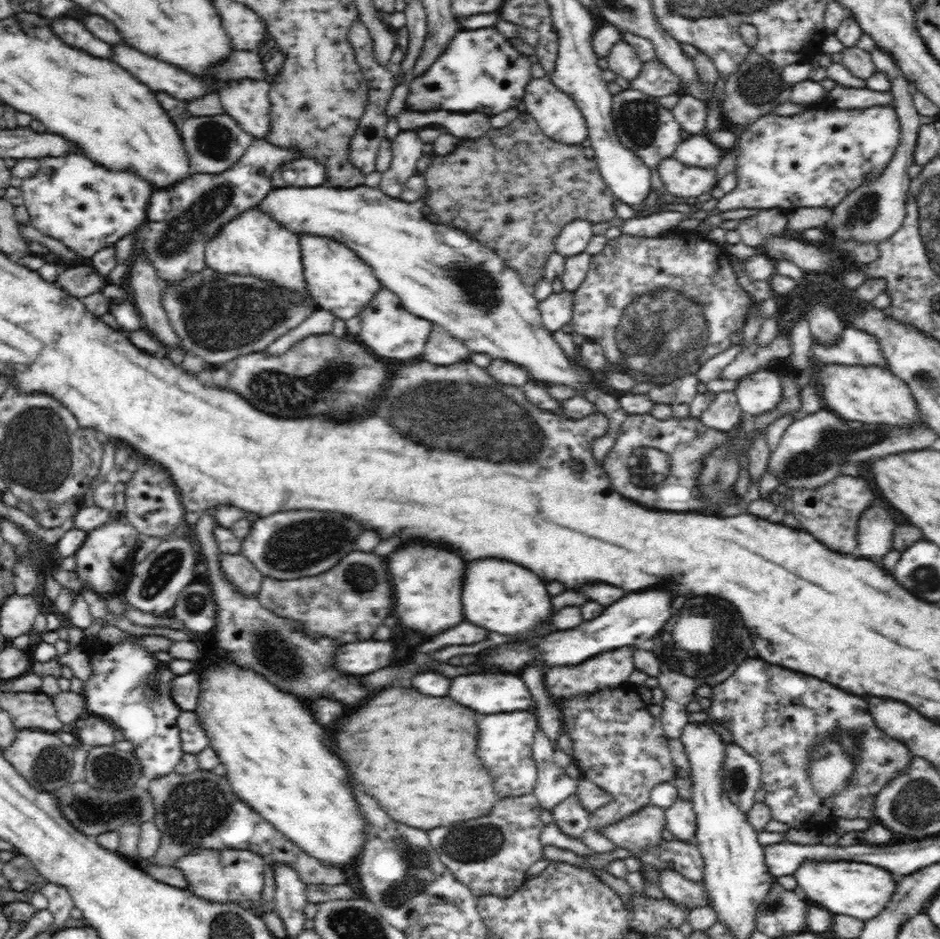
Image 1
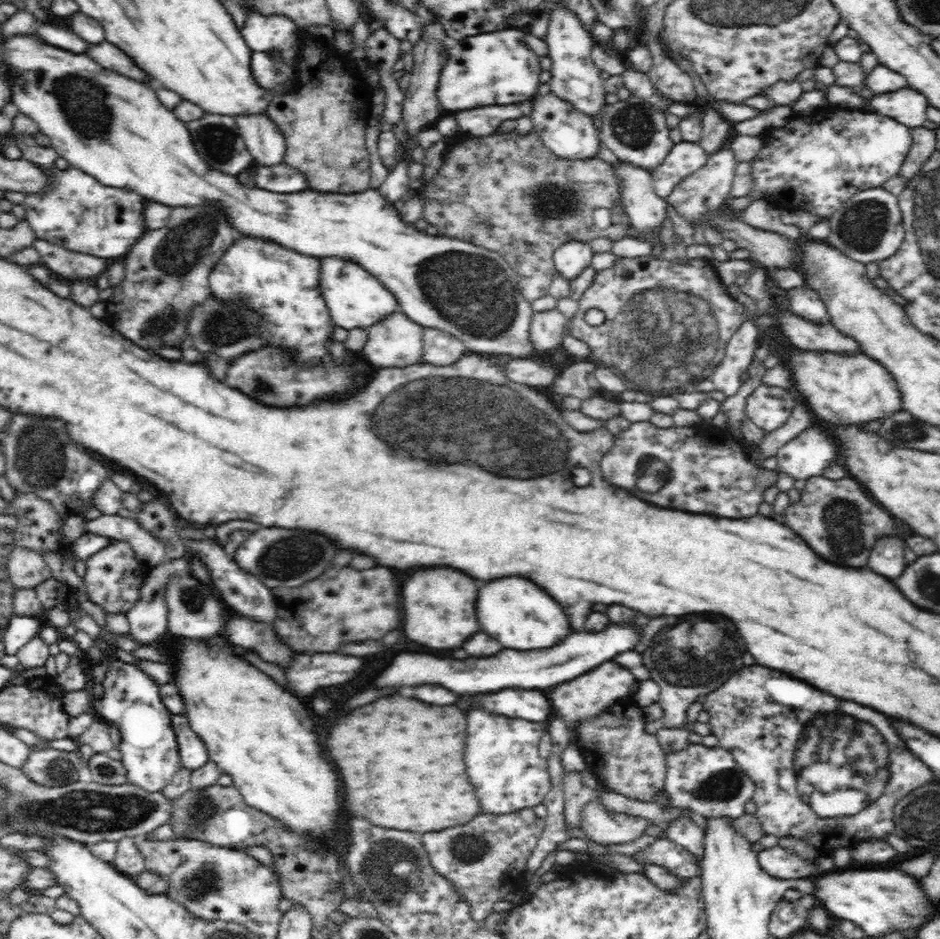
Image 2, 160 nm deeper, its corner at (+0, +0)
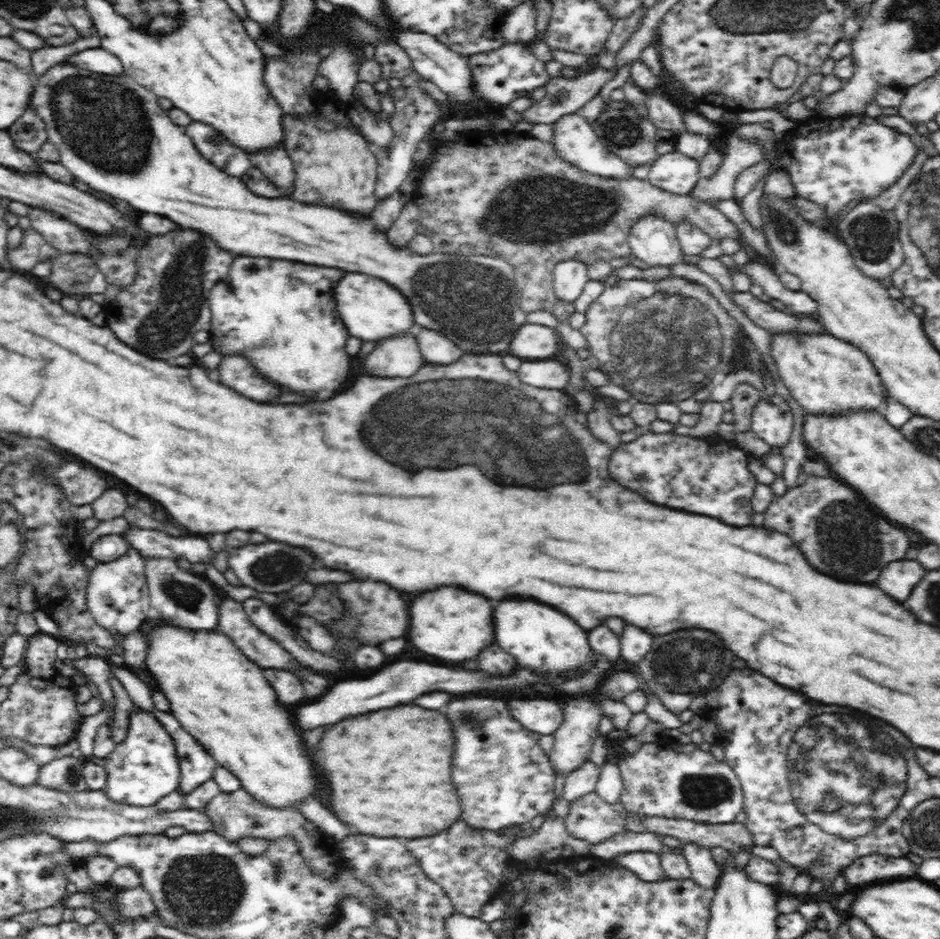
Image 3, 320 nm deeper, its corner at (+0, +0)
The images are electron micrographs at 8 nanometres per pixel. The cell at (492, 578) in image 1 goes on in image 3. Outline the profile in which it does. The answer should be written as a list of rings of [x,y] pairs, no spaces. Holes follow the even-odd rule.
[[[502,600],[494,610],[494,630],[498,646],[512,654],[518,664],[528,664],[528,668],[548,668],[548,672],[560,672],[560,668],[568,668],[570,674],[574,673],[572,678],[578,678],[582,668],[586,674],[598,661],[598,656],[594,656],[592,648],[588,646],[588,634],[582,632],[574,620],[534,600]]]

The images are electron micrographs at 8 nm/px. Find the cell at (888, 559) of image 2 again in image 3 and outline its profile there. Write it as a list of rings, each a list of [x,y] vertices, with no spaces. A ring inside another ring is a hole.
[[[900,560],[890,562],[880,578],[878,584],[888,592],[888,596],[896,596],[896,600],[908,600],[908,592],[912,592],[912,584],[920,580],[920,572],[924,572],[922,566],[918,566],[916,560]]]

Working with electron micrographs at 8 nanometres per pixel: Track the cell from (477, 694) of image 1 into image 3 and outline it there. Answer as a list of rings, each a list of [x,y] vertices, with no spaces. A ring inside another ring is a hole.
[[[510,700],[509,714],[532,732],[554,734],[561,724],[560,706],[548,700]]]

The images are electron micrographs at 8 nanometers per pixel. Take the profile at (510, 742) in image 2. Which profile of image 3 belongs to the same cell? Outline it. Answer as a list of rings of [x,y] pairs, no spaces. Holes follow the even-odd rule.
[[[460,698],[460,700],[450,702],[446,706],[446,712],[448,712],[448,716],[452,716],[452,728],[456,728],[456,772],[452,772],[452,776],[456,776],[456,788],[460,788],[460,796],[464,796],[464,814],[459,816],[460,821],[464,821],[466,825],[475,826],[476,829],[504,829],[514,825],[530,824],[530,821],[536,818],[536,816],[546,816],[548,810],[554,804],[555,776],[549,761],[549,755],[539,745],[540,734],[532,732],[531,729],[526,728],[521,722],[512,718],[502,700]]]

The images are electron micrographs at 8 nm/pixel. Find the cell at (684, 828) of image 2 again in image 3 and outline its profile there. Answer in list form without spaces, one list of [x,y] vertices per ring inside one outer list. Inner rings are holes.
[[[689,843],[682,845],[681,850],[683,850],[682,855],[689,865],[691,879],[714,892],[715,881],[720,876],[720,871],[718,871],[718,865],[714,861],[710,849]]]

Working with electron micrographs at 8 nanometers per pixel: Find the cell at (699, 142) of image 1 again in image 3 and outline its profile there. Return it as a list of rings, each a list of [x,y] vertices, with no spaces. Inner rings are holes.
[[[674,150],[660,156],[660,159],[651,164],[647,180],[656,188],[679,195],[689,195],[689,190],[698,178],[701,178],[699,161]]]

